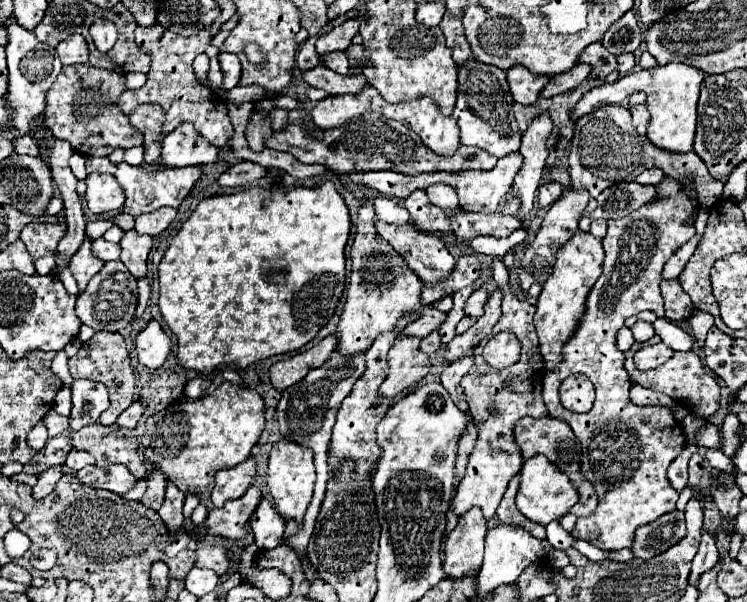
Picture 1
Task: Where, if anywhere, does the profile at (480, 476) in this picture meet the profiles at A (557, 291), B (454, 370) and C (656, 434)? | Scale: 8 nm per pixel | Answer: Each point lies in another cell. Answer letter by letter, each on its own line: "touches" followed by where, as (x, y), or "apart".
A: touches (538, 339)
B: touches (463, 388)
C: touches (542, 394)

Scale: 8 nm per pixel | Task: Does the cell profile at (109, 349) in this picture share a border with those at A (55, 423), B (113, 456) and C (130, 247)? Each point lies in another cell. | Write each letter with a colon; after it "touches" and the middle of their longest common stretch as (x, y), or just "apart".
A: apart
B: touches (107, 425)
C: apart

